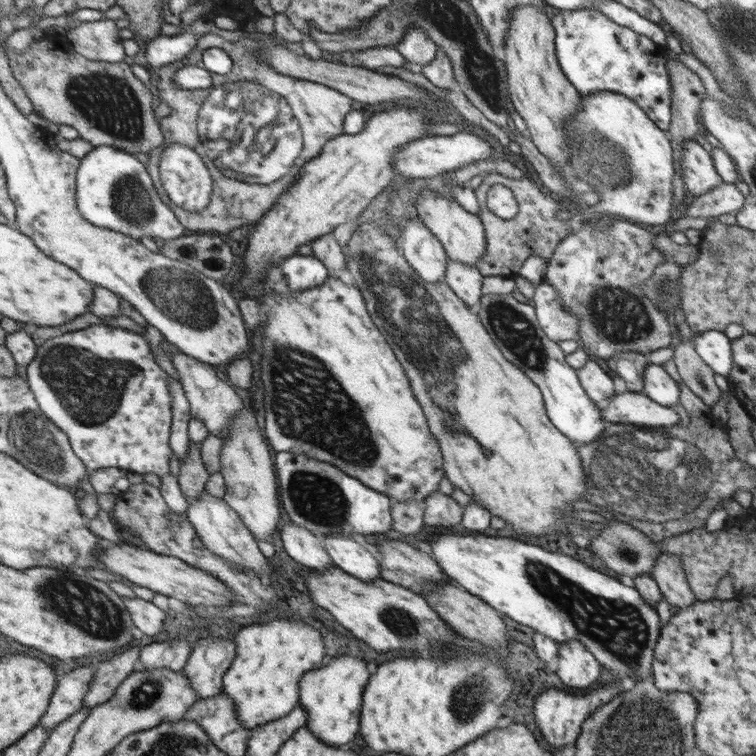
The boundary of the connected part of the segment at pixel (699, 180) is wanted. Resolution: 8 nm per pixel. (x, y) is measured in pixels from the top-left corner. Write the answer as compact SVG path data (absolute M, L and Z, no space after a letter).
M688 139L681 146L682 181L691 196L698 196L712 190L722 182L714 169L711 154L694 139Z

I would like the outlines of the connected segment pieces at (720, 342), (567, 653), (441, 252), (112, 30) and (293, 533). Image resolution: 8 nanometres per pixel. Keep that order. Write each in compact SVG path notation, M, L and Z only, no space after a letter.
M707 330L693 334L695 351L714 373L727 377L732 370L731 340L724 332Z
M579 640L558 644L558 676L572 688L588 688L600 676L600 661Z
M413 215L409 223L405 224L399 243L402 244L404 258L418 276L429 283L445 280L449 261L446 251L420 217Z
M113 19L82 22L67 30L66 36L76 52L89 60L118 63L124 60L126 54L122 42L124 34L115 23Z
M289 521L283 525L280 538L284 548L300 565L311 571L323 571L334 567L332 559L323 547L322 540L314 536L310 530Z

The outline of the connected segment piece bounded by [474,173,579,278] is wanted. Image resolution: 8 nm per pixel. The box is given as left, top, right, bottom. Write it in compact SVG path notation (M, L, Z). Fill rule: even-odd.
M490 173L483 175L484 180L474 190L480 206L479 216L484 223L487 247L485 255L477 260L476 268L479 268L482 276L515 277L523 262L531 255L541 256L548 262L551 254L561 240L578 232L579 226L569 220L556 219L556 212L566 212L566 204L563 198L548 190L545 186L541 189L534 184L534 181L524 177L520 180L513 180L502 176L502 174ZM495 184L507 186L516 197L518 212L514 218L506 220L496 216L485 204L488 189Z

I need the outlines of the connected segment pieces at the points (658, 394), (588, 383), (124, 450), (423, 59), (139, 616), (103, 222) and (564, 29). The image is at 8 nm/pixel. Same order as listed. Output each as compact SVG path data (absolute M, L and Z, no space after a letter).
M651 362L646 368L643 390L646 396L661 406L680 406L680 388L662 366L656 366Z
M592 360L577 370L581 384L590 398L598 403L606 404L614 397L614 382L612 378Z
M104 324L64 333L39 346L37 359L28 368L28 378L43 412L69 434L78 456L91 472L121 468L142 475L155 473L161 478L172 472L172 378L156 362L146 336Z
M418 26L416 28L410 28L406 32L406 36L402 38L396 48L400 51L400 54L408 62L417 62L425 66L431 60L434 60L436 52L440 50L437 44L430 40L424 30L420 30Z
M125 598L126 604L129 605L134 622L146 635L156 636L164 630L168 612L162 610L160 606L156 606L152 601L144 600L144 598Z
M104 145L82 159L78 174L78 202L84 216L95 225L111 228L142 240L146 237L163 238L164 241L180 239L188 230L178 220L174 210L162 202L158 187L148 168L134 153L115 146Z
M592 6L576 10L555 11L552 28L556 32L555 49L561 68L569 77L569 81L578 89L582 96L597 92L615 92L636 101L645 112L666 132L672 126L673 118L673 85L667 68L667 57L664 47L652 42L648 36L637 34L626 26L619 26L610 20L605 13Z

